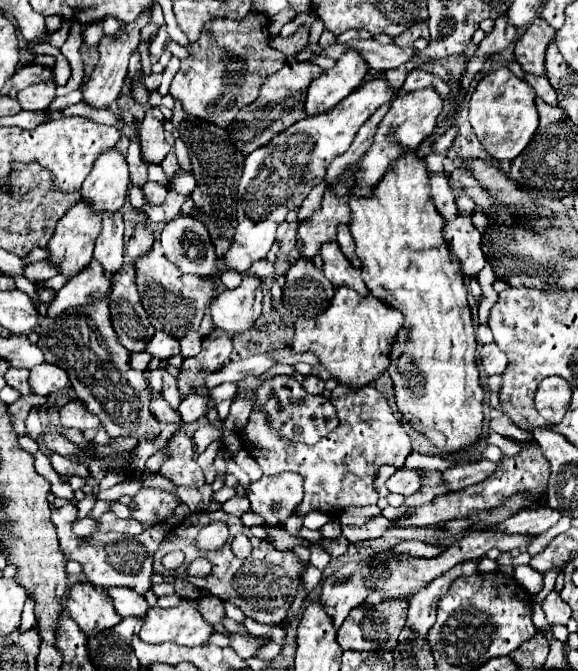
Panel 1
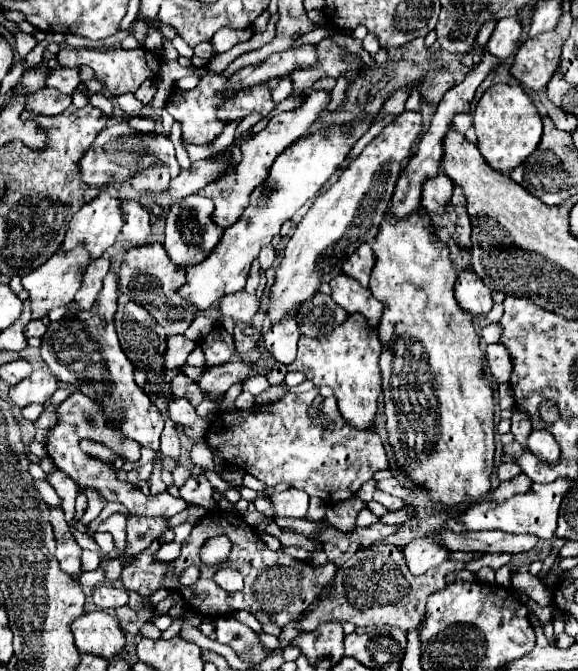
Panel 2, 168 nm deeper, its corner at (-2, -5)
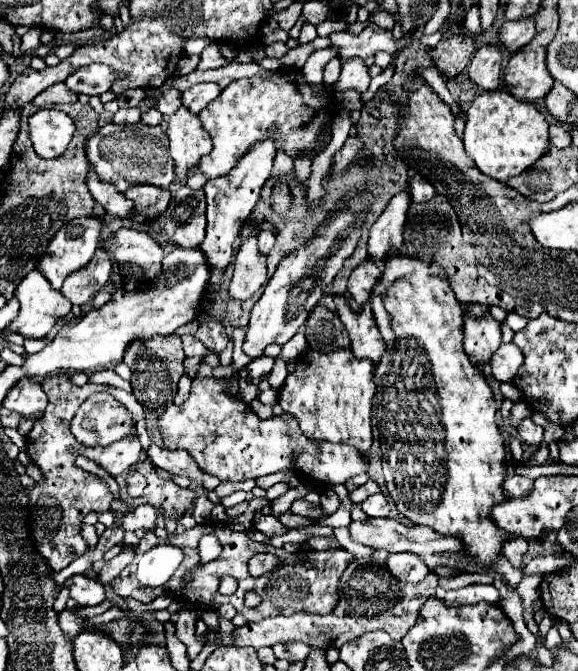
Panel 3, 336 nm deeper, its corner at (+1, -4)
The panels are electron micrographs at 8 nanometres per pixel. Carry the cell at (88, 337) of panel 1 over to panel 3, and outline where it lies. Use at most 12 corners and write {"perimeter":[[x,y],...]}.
{"perimeter":[[147,450],[153,464],[169,474],[199,482],[207,492],[219,478],[203,472],[185,452]]}

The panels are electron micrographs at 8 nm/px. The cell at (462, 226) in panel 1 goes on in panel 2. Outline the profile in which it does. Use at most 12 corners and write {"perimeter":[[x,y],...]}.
{"perimeter":[[474,269],[458,273],[454,293],[472,317],[494,305]]}

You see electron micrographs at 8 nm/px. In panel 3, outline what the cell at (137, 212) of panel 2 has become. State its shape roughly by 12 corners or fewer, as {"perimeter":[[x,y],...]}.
{"perimeter":[[87,172],[87,188],[107,214],[131,214],[127,200],[111,184]]}

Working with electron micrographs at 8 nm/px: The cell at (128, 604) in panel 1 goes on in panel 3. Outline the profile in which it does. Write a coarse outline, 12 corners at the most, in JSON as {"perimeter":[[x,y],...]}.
{"perimeter":[[83,576],[67,578],[69,596],[97,606],[105,600],[103,584]]}

